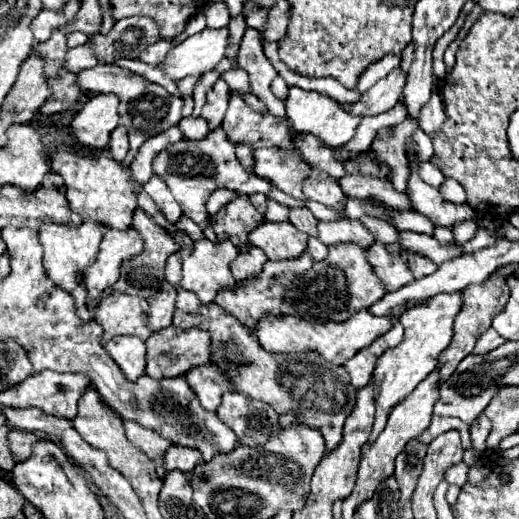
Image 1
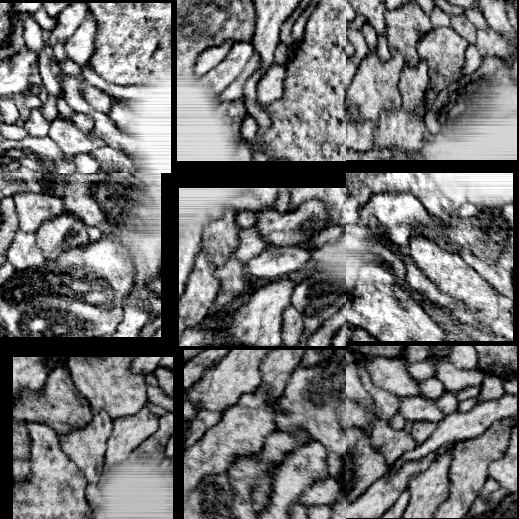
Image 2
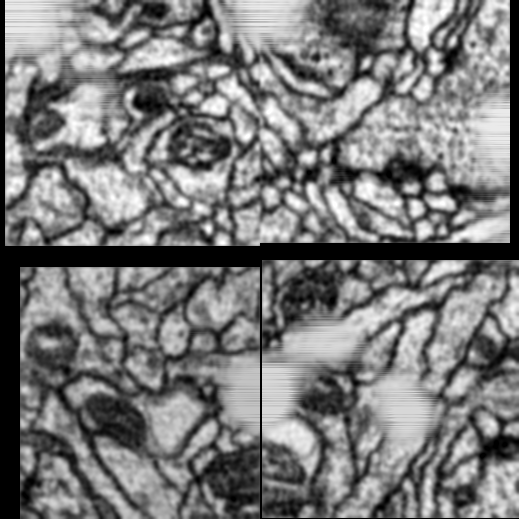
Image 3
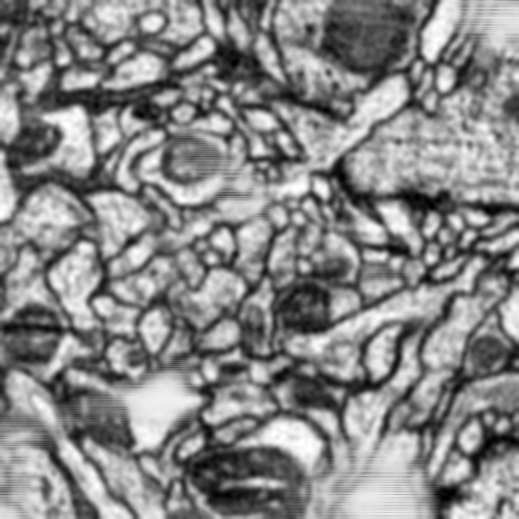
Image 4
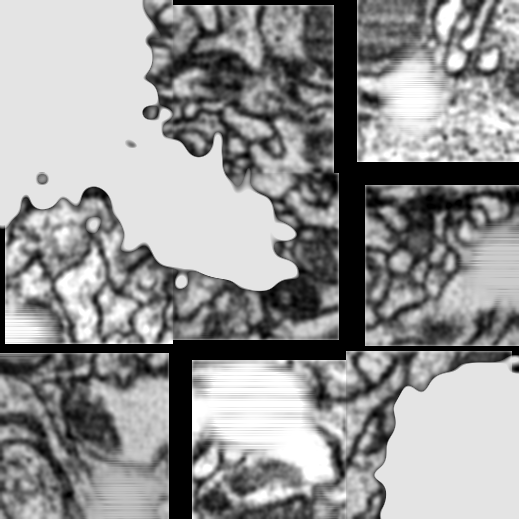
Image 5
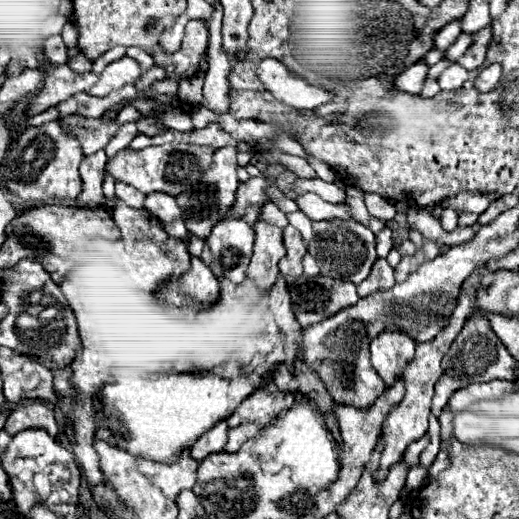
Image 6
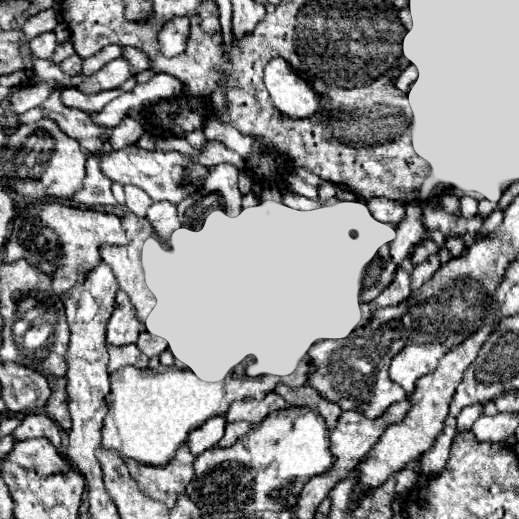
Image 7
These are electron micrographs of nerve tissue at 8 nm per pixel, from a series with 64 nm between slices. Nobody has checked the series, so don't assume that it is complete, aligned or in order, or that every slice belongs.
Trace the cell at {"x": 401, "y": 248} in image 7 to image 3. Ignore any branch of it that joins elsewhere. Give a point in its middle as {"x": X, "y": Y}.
{"x": 341, "y": 210}

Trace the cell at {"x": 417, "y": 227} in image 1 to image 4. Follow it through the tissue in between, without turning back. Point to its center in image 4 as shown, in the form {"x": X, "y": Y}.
{"x": 433, "y": 222}

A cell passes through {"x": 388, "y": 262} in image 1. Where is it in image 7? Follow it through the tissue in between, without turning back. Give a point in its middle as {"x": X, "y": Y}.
{"x": 398, "y": 291}

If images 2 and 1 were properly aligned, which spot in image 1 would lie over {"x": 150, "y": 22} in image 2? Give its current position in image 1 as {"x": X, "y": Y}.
{"x": 333, "y": 14}

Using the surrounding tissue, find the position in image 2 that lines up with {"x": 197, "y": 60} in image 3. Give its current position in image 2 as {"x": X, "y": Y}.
{"x": 11, "y": 90}

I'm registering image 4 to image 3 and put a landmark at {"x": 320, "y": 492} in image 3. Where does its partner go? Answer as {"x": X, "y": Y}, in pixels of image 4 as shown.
{"x": 318, "y": 493}

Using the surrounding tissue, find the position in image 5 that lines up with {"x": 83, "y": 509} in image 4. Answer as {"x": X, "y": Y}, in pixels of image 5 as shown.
{"x": 73, "y": 510}

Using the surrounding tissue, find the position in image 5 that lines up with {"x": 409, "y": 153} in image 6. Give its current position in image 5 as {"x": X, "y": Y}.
{"x": 422, "y": 134}

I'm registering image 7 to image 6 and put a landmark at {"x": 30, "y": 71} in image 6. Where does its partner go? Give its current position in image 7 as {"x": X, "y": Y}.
{"x": 24, "y": 69}

